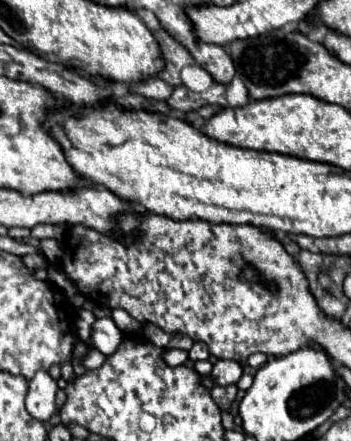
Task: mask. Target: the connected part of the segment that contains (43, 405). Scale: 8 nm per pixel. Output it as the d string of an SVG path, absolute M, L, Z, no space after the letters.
M37 371L35 377L29 381L29 393L25 397L27 411L39 421L47 421L57 409L55 393L57 393L55 379L47 371Z

